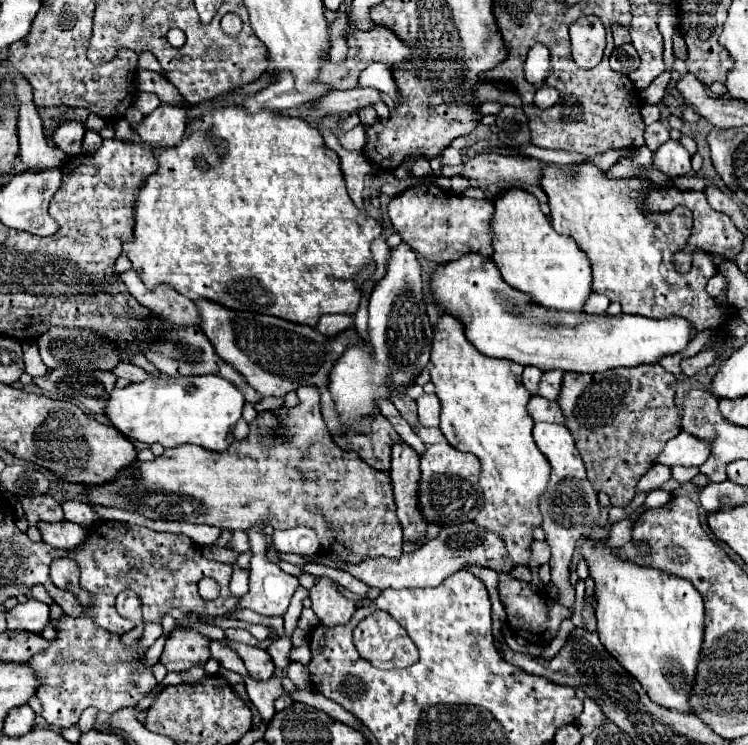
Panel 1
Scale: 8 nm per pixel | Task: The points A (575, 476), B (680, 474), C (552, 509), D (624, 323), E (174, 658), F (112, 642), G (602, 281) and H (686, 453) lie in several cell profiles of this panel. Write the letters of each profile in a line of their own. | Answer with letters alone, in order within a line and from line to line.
A C
B
D
E
F
G
H

